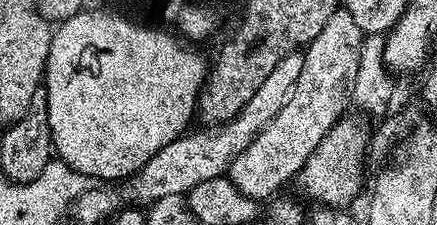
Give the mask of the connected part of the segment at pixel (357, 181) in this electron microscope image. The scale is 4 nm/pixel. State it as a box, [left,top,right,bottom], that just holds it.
[296,116,371,207]

